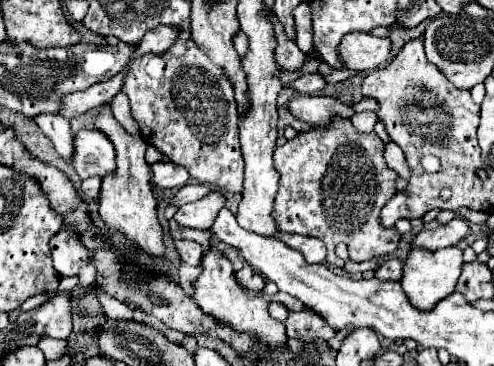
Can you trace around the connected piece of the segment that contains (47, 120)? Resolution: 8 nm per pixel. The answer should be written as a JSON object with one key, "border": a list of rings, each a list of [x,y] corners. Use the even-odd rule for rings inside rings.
{"border":[[[38,114],[38,116],[32,116],[32,120],[54,142],[56,152],[66,162],[70,162],[70,148],[72,148],[72,138],[74,138],[70,122],[62,120],[62,116],[58,114]]]}

